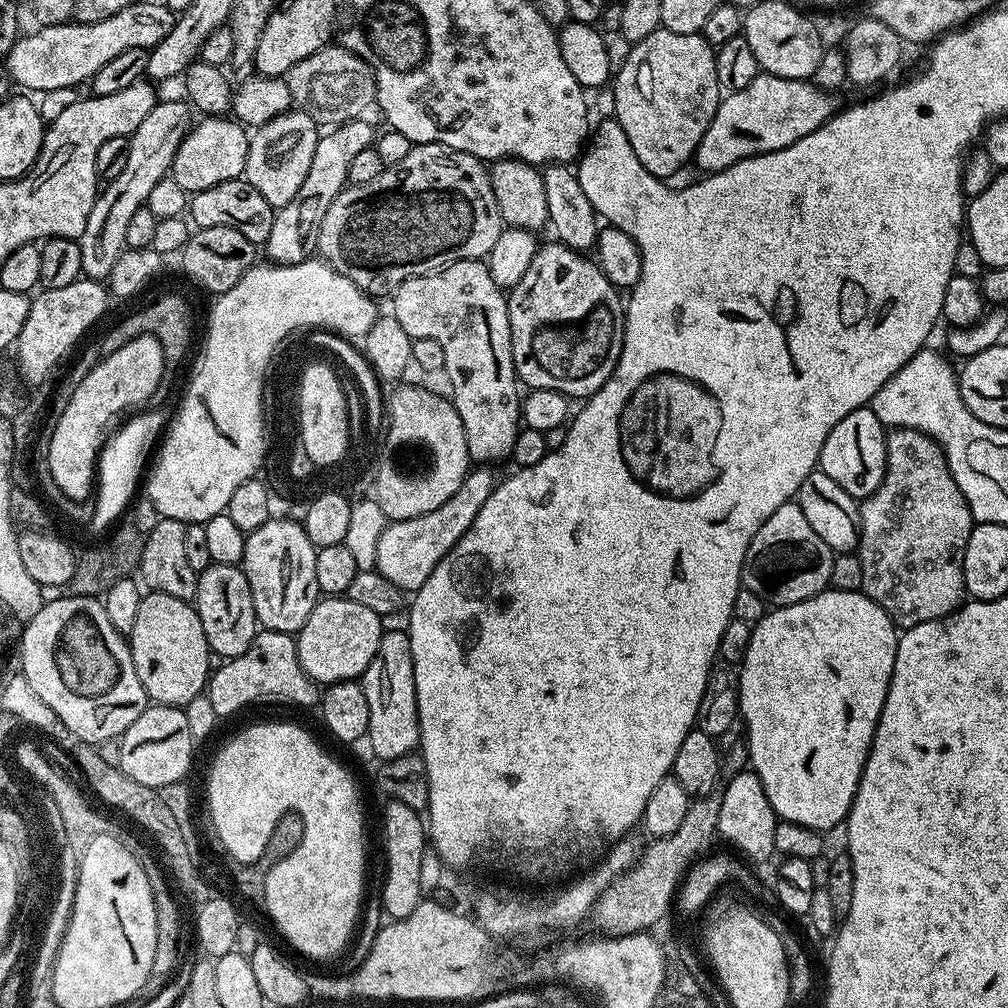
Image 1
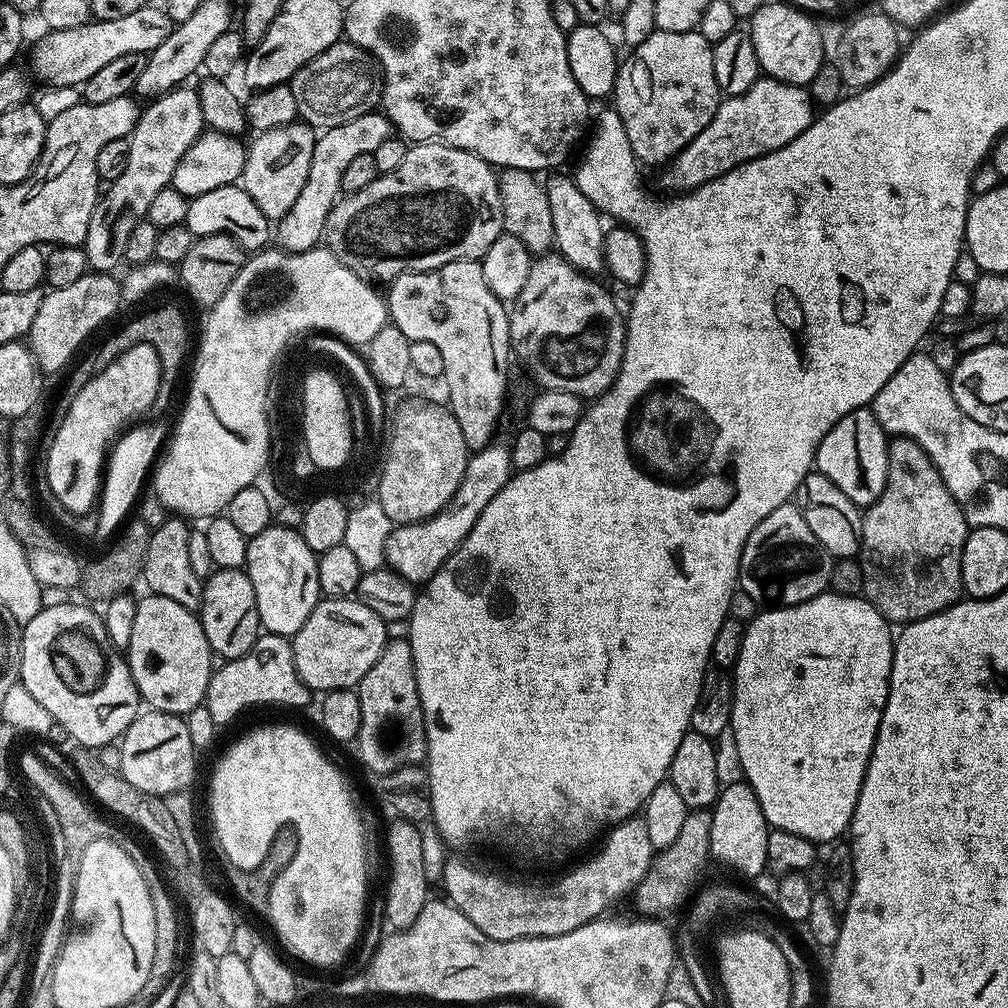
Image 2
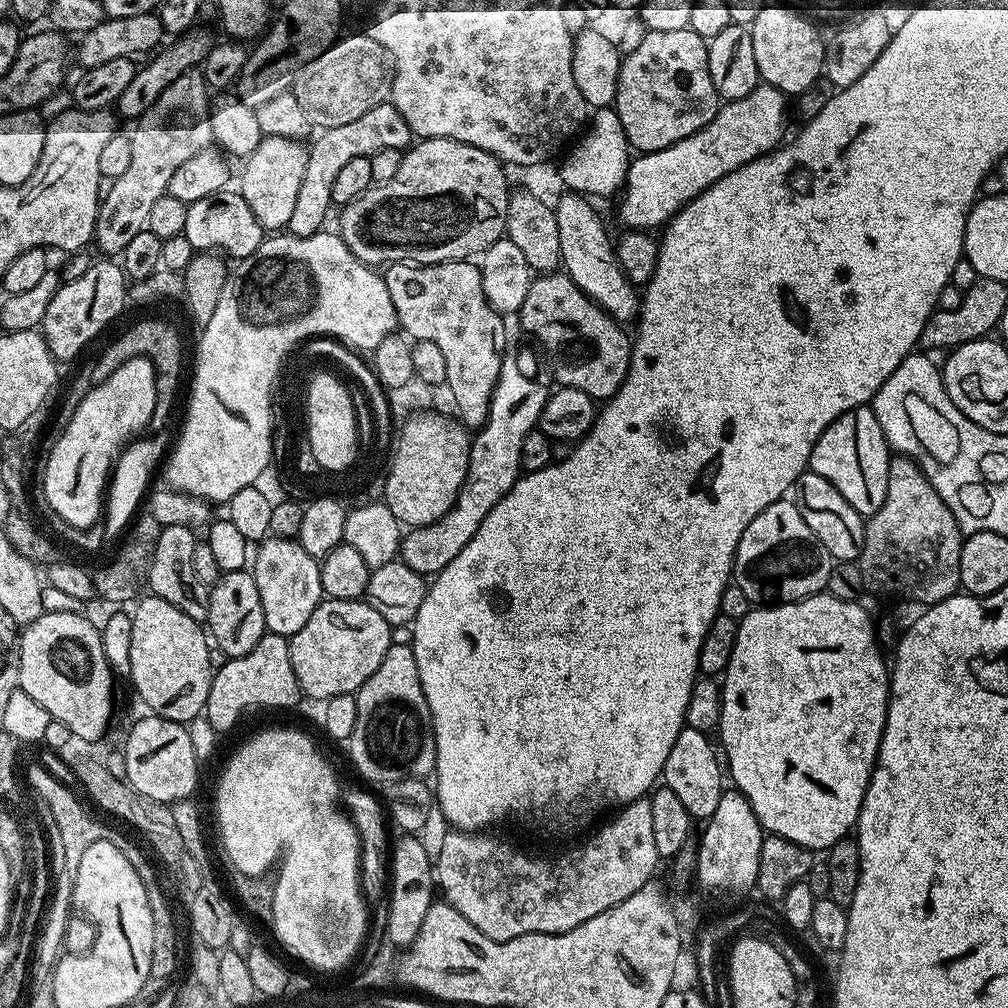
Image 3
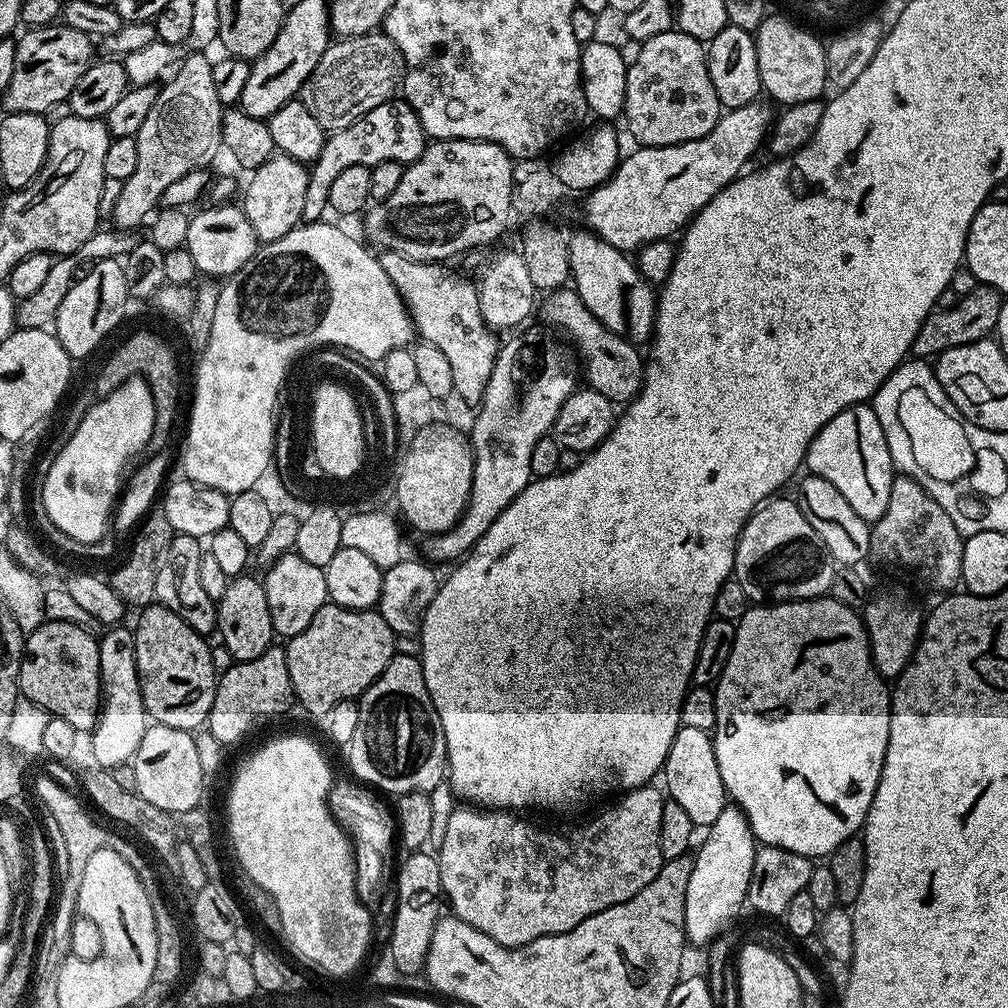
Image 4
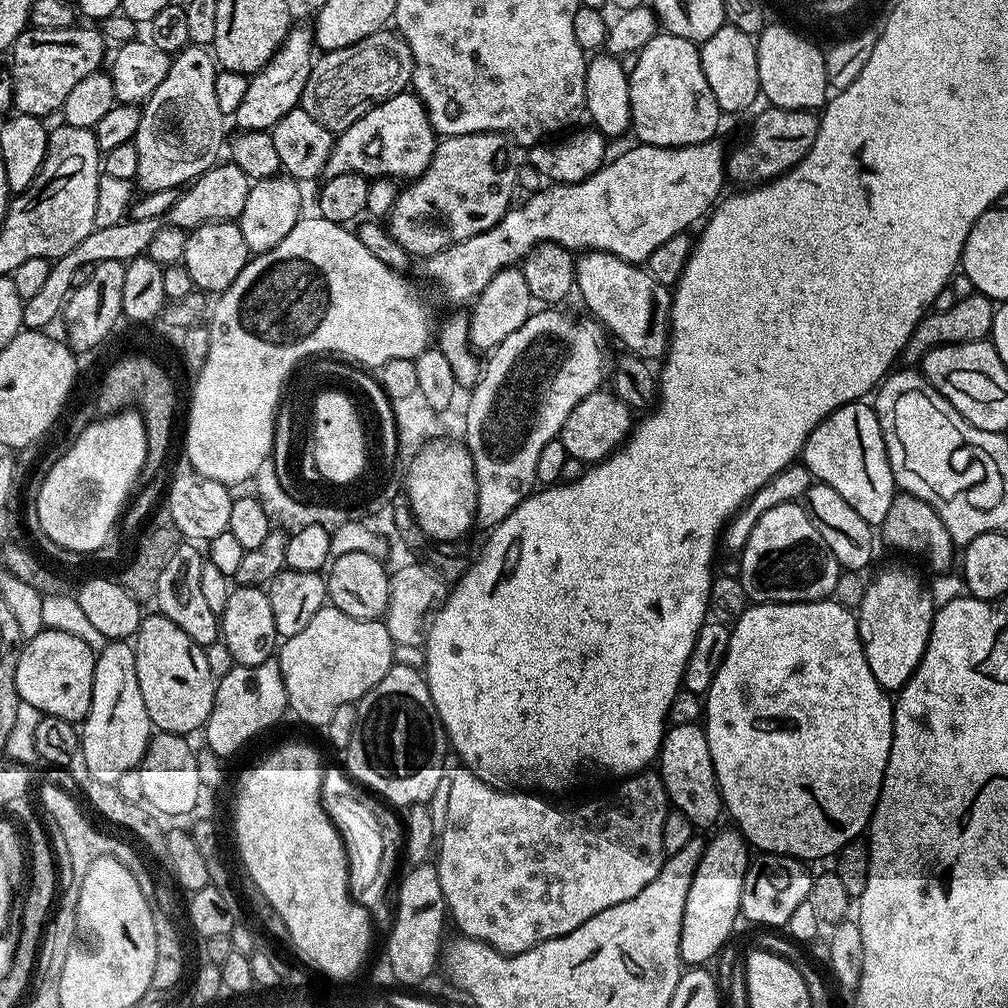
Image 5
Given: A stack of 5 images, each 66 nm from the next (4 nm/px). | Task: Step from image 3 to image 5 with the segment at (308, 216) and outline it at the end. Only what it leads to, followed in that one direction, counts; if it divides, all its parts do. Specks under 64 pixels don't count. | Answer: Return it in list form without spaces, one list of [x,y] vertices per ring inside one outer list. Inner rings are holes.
[[[405,90],[372,108],[354,126],[339,133],[324,170],[333,176],[361,172],[369,178],[391,177],[397,182],[411,182],[430,166],[437,143],[438,134],[432,129],[424,103],[415,91]]]

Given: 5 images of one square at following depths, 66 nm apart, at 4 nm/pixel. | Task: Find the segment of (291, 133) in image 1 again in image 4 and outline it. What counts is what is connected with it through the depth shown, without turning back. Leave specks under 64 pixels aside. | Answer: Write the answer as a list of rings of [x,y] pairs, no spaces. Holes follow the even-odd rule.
[[[273,154],[248,176],[248,189],[242,195],[246,218],[254,228],[257,241],[269,244],[294,230],[301,223],[306,206],[309,169],[294,158]]]

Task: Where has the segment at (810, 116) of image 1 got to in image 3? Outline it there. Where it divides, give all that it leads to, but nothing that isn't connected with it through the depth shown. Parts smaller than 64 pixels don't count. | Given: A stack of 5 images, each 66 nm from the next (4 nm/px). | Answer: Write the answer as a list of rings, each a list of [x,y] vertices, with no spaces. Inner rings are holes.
[[[761,82],[746,98],[727,101],[698,134],[666,150],[637,155],[629,163],[628,179],[619,197],[623,227],[628,230],[659,229],[681,212],[685,204],[714,186],[714,182],[760,156],[769,155],[783,141],[780,139],[788,120],[787,102],[785,93]]]

